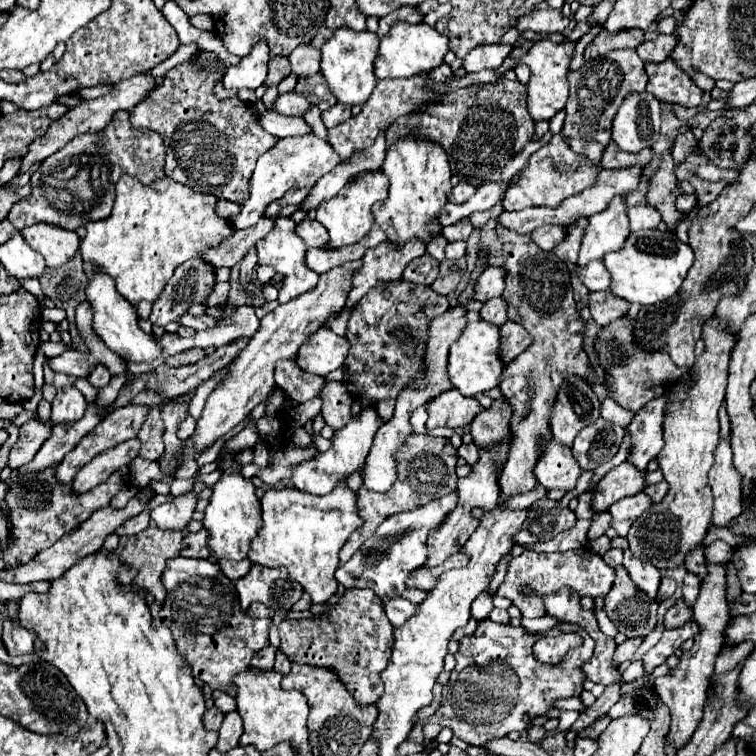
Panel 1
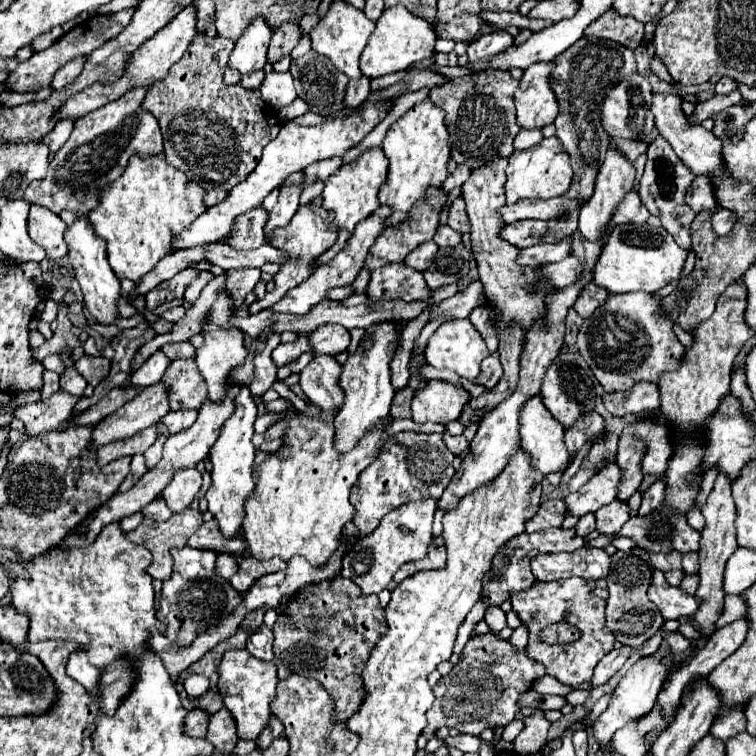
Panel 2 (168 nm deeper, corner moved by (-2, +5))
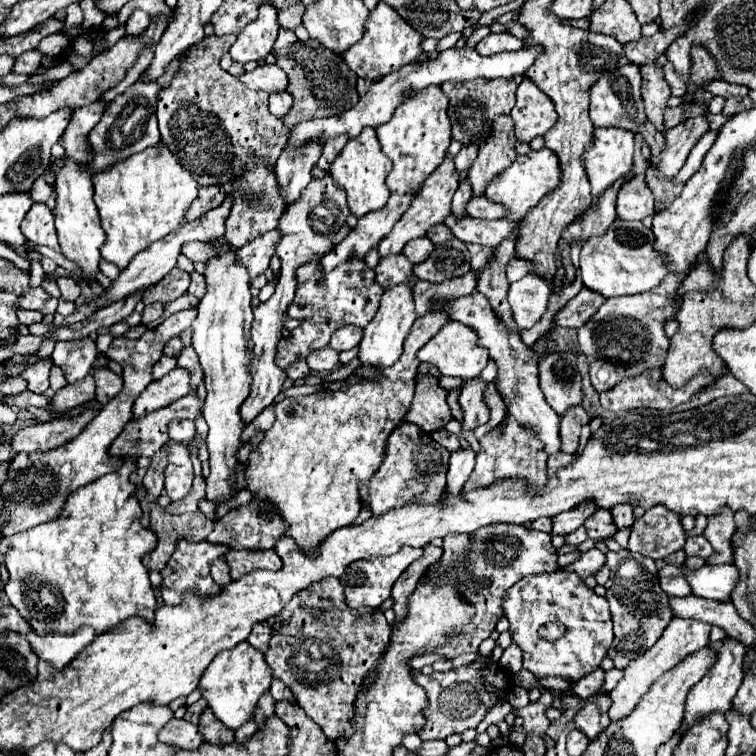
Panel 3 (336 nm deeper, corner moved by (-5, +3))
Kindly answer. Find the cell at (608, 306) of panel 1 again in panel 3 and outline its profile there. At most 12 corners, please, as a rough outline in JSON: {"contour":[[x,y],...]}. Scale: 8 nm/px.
{"contour":[[582,288],[554,318],[580,328],[606,298]]}

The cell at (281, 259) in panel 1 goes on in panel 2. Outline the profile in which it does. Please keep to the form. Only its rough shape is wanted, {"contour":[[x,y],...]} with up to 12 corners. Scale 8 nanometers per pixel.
{"contour":[[295,174],[281,186],[279,202],[265,224],[267,242],[273,230],[287,226],[299,210],[299,184]]}

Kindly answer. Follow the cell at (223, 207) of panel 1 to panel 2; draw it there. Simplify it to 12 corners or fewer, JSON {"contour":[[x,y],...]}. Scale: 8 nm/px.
{"contour":[[213,188],[205,196],[205,206],[215,206],[229,196],[223,188]]}

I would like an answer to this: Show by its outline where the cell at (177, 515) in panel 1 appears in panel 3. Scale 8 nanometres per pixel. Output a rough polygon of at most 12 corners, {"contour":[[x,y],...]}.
{"contour":[[168,440],[164,490],[176,502],[190,492],[188,448]]}

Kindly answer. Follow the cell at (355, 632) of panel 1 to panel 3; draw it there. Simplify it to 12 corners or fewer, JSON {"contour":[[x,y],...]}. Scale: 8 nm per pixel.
{"contour":[[338,578],[300,590],[272,626],[272,676],[330,742],[392,628],[350,610]]}

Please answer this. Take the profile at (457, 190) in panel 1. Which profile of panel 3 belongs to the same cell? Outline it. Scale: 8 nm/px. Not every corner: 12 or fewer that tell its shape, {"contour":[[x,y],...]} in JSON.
{"contour":[[478,144],[462,146],[454,158],[458,172],[466,174],[476,158]]}

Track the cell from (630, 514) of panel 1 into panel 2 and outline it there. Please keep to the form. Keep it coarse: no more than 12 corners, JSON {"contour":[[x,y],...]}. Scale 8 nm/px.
{"contour":[[623,500],[595,512],[601,534],[617,534],[629,520],[629,504]]}

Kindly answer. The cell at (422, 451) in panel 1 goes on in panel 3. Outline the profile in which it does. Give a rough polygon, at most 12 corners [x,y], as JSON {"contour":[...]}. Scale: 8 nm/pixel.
{"contour":[[410,422],[386,440],[372,514],[436,502],[450,452]]}

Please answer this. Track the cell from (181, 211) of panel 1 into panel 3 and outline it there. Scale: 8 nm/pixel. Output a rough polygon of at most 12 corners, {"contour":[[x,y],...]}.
{"contour":[[164,142],[94,174],[120,270],[180,228],[198,192]]}

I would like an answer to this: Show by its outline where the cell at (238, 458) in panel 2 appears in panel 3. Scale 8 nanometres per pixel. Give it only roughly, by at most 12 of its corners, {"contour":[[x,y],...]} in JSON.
{"contour":[[224,238],[192,322],[206,382],[206,498],[236,496],[250,276]]}

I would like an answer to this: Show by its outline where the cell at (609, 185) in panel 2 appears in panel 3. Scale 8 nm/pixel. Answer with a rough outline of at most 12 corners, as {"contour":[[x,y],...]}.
{"contour":[[594,128],[580,156],[594,200],[632,170],[634,132]]}

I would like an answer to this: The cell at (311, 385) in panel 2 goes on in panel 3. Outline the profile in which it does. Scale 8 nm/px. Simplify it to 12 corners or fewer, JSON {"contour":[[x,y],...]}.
{"contour":[[324,346],[306,356],[310,370],[332,372],[338,352]]}

